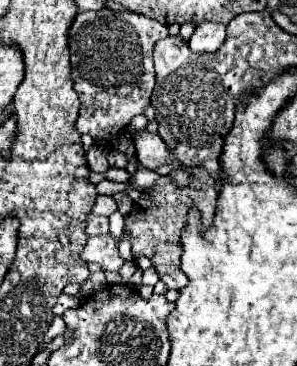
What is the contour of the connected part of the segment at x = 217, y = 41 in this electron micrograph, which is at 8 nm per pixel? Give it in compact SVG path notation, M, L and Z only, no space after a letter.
M201 23L195 27L189 47L195 53L215 53L225 43L225 25L221 23Z

